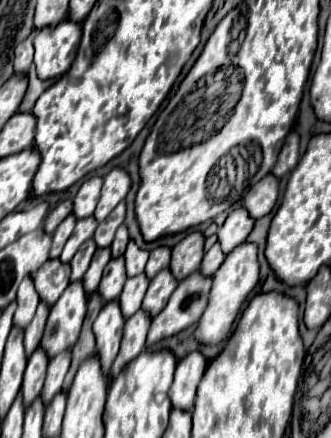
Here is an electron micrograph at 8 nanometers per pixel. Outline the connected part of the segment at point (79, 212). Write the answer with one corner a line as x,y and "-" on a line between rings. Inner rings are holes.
93,176
81,184
81,188
73,200
73,214
77,220
93,216
99,194
101,194
101,186
103,186
103,180
99,176

